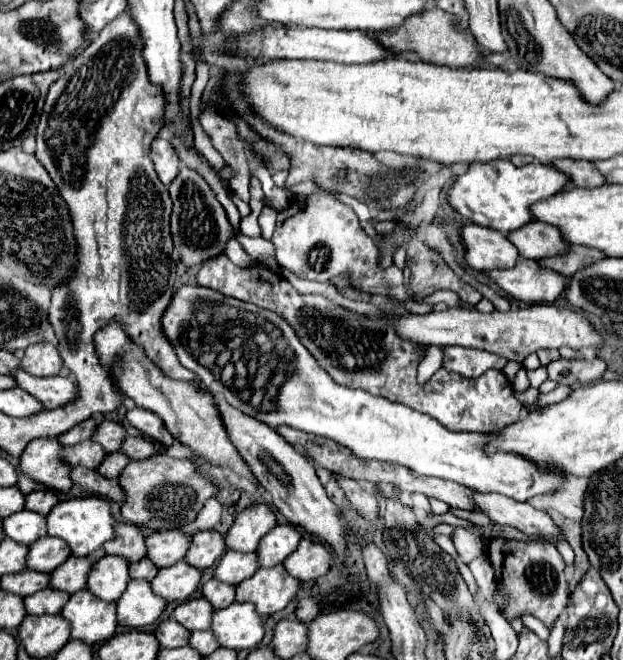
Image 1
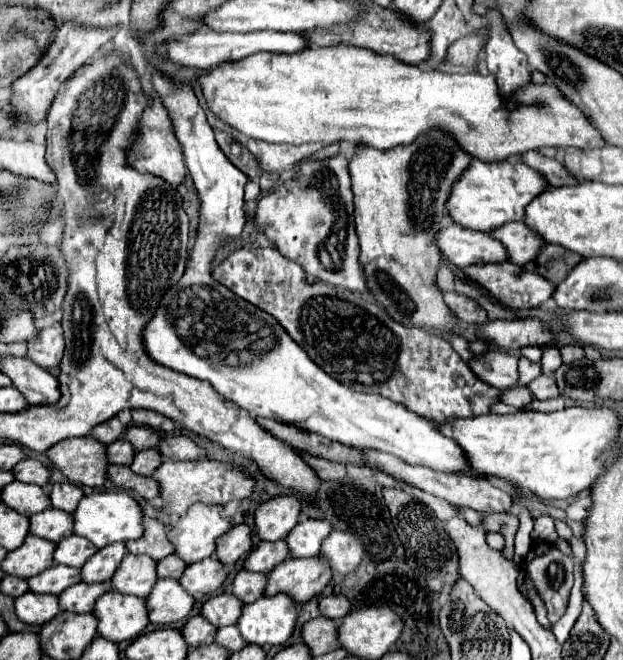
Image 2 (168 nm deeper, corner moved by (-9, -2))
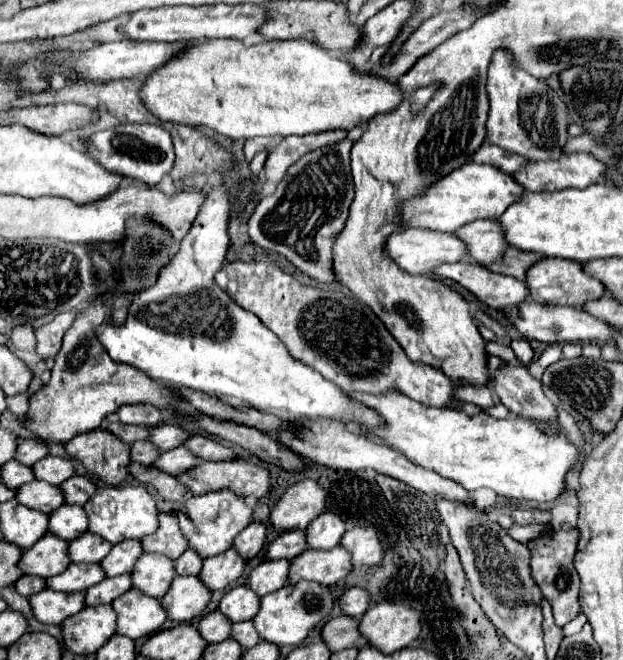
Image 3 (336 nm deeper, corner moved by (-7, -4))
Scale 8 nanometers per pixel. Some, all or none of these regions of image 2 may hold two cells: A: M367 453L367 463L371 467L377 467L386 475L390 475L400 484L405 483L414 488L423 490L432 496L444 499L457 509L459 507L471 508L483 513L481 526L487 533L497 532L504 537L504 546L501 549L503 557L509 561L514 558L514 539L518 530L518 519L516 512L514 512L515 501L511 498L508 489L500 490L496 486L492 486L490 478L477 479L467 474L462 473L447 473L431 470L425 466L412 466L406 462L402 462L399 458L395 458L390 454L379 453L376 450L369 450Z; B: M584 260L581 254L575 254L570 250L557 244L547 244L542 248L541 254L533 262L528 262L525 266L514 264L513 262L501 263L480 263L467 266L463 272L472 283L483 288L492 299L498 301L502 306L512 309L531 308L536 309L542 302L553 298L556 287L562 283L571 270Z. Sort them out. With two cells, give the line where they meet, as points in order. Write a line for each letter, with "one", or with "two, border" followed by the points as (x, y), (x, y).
A: two, border (513, 512), (502, 514), (485, 513), (483, 515)
B: two, border (522, 266), (530, 271), (539, 273), (556, 285)

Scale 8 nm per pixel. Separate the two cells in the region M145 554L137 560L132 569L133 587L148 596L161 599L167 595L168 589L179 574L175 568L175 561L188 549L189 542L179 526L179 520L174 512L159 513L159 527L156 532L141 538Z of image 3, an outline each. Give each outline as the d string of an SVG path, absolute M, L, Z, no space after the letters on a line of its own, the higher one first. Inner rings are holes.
M174 512L159 513L159 527L156 532L141 538L145 553L158 553L177 560L188 549L189 542L179 526Z
M145 553L132 569L133 587L148 596L161 599L179 574L175 560L158 553Z

